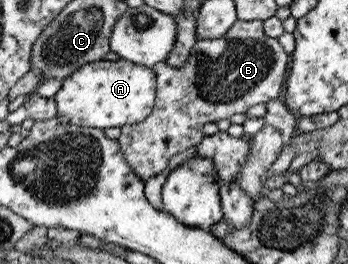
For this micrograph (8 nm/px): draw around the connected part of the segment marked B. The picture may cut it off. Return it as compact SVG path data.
M238 20L230 26L230 28L216 40L197 40L191 48L189 57L187 61L180 67L168 66L165 61L157 62L151 67L155 76L155 99L153 102L152 110L148 116L145 116L140 122L135 122L130 126L124 125L120 127L120 135L115 139L119 144L119 149L121 150L122 156L128 164L129 168L134 171L134 174L142 181L148 180L151 176L158 174L164 170L167 166L168 158L182 152L190 146L195 146L201 141L203 134L201 133L201 128L206 122L216 122L221 118L227 118L232 116L232 114L245 114L246 109L254 104L262 104L268 102L270 99L276 99L278 92L282 90L282 82L284 82L284 74L286 74L286 66L288 66L288 53L284 52L277 38L267 37L263 33L263 21L250 21L250 20Z

